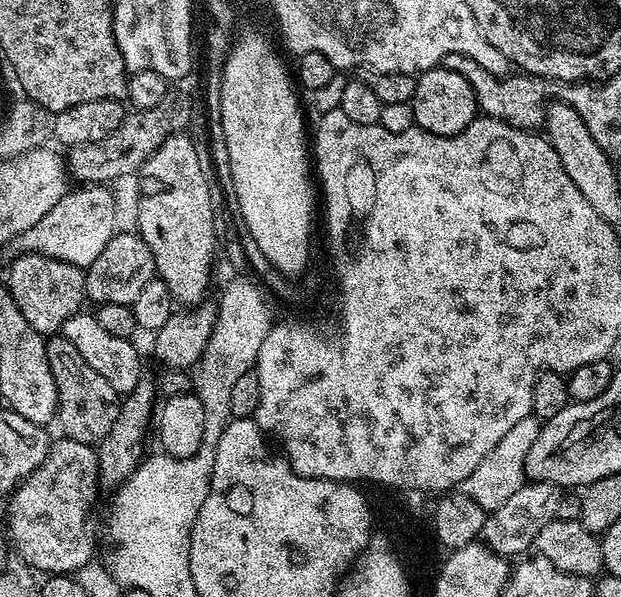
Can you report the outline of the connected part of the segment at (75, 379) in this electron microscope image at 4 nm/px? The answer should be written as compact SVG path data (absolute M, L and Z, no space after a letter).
M61 335L46 338L47 354L49 355L49 371L53 371L53 383L57 383L57 425L63 428L63 437L73 439L77 443L85 443L92 447L109 435L109 427L117 423L117 415L121 404L121 394L113 391L113 386L85 363L85 359L69 339Z

